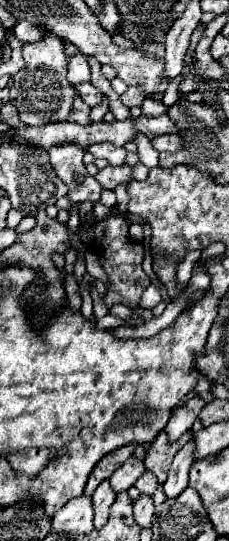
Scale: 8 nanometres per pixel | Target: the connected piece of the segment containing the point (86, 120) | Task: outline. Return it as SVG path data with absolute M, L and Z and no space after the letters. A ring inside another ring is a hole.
M75 94L75 102L73 102L73 114L69 114L69 118L67 120L71 120L71 122L77 122L77 124L91 124L91 118L89 118L89 112L91 112L91 108L79 98L79 94Z

